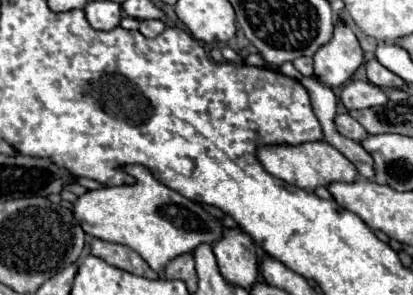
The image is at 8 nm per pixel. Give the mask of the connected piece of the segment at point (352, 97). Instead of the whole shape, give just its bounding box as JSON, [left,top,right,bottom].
[340,81,388,111]

